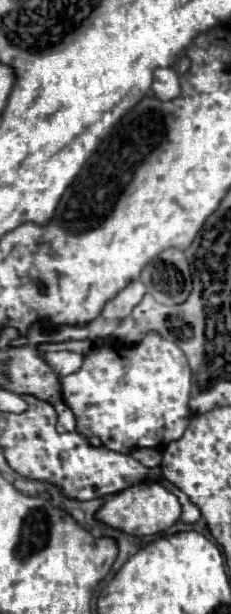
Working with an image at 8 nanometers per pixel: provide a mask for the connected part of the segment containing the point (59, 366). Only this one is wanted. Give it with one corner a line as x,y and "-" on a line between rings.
46,352
46,354
42,354
42,358
54,370
58,370
60,376
74,374
82,366
82,362
84,362
84,356
76,354
76,352

